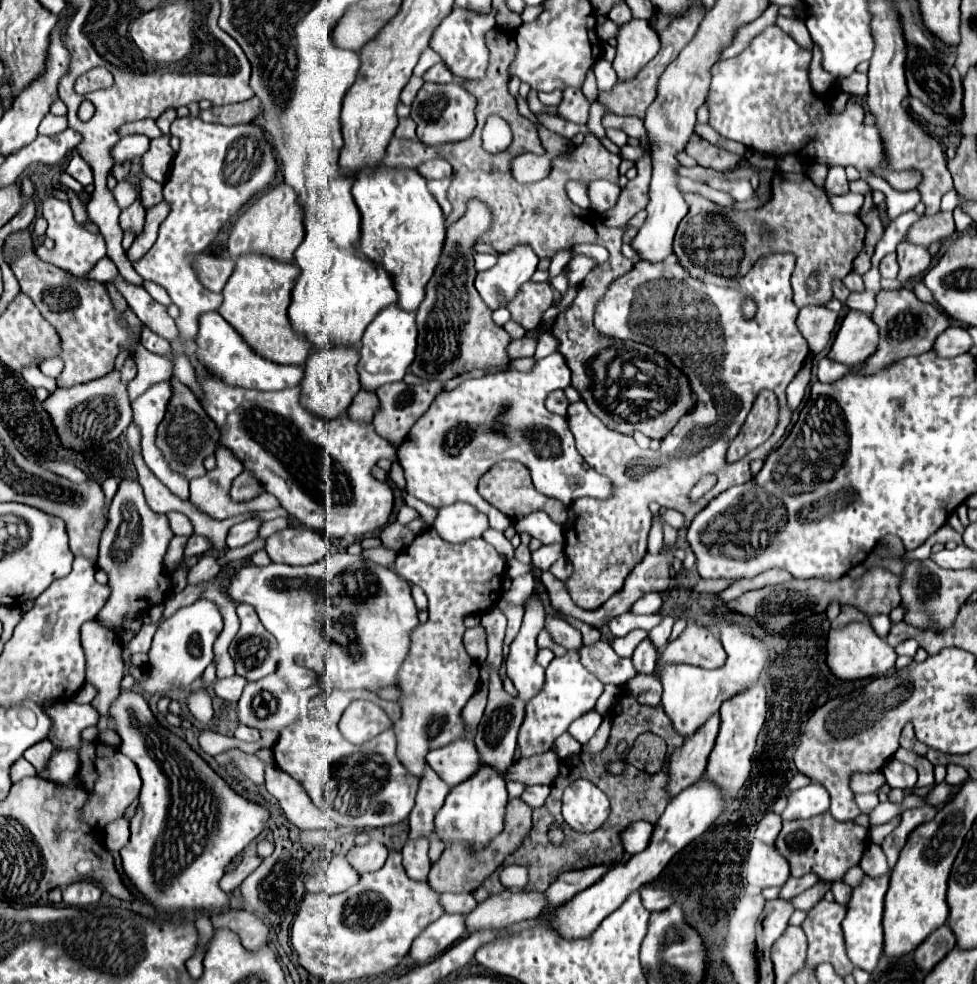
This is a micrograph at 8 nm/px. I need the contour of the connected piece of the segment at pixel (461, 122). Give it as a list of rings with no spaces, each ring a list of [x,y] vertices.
[[[450,81],[450,83],[424,83],[418,91],[414,103],[412,103],[412,119],[418,125],[418,139],[426,145],[440,145],[450,141],[462,141],[472,135],[476,127],[476,97],[468,93],[462,83]]]

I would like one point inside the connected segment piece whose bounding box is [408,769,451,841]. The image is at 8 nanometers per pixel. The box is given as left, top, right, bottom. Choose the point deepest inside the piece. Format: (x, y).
(431, 793)

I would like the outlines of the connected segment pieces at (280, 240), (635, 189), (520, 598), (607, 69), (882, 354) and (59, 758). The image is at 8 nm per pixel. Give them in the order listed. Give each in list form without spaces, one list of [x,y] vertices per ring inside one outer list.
[[[282,183],[282,185],[270,187],[268,191],[252,199],[248,209],[240,213],[228,239],[228,251],[234,259],[248,253],[256,253],[256,255],[270,255],[270,259],[274,261],[292,263],[294,251],[302,243],[302,239],[304,239],[302,211],[296,203],[296,193],[286,183]]]
[[[646,152],[635,162],[637,176],[634,181],[628,181],[628,185],[622,189],[620,199],[614,209],[606,211],[604,223],[608,227],[622,227],[630,221],[638,211],[642,211],[648,205],[648,185],[652,177],[652,164],[649,152]]]
[[[524,573],[524,575],[518,575],[514,581],[512,581],[512,587],[508,591],[504,591],[504,597],[510,601],[510,603],[524,603],[524,599],[534,591],[534,575],[532,573]]]
[[[598,59],[594,63],[594,75],[596,75],[596,83],[600,91],[608,91],[608,87],[614,87],[614,83],[618,81],[618,75],[612,69],[612,63],[606,59]]]
[[[904,287],[900,291],[882,291],[876,299],[876,309],[872,313],[872,321],[878,325],[880,341],[876,351],[864,361],[864,367],[860,369],[862,375],[878,373],[890,363],[896,363],[898,359],[910,357],[910,355],[922,355],[932,349],[934,339],[948,327],[948,317],[930,303],[922,303],[912,289]]]
[[[56,751],[48,761],[46,769],[40,773],[42,779],[64,785],[78,771],[78,755],[74,751]]]

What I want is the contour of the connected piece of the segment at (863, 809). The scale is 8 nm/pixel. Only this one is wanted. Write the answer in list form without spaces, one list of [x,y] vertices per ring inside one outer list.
[[[856,793],[854,801],[856,801],[860,813],[870,813],[878,805],[878,795],[876,793]]]

